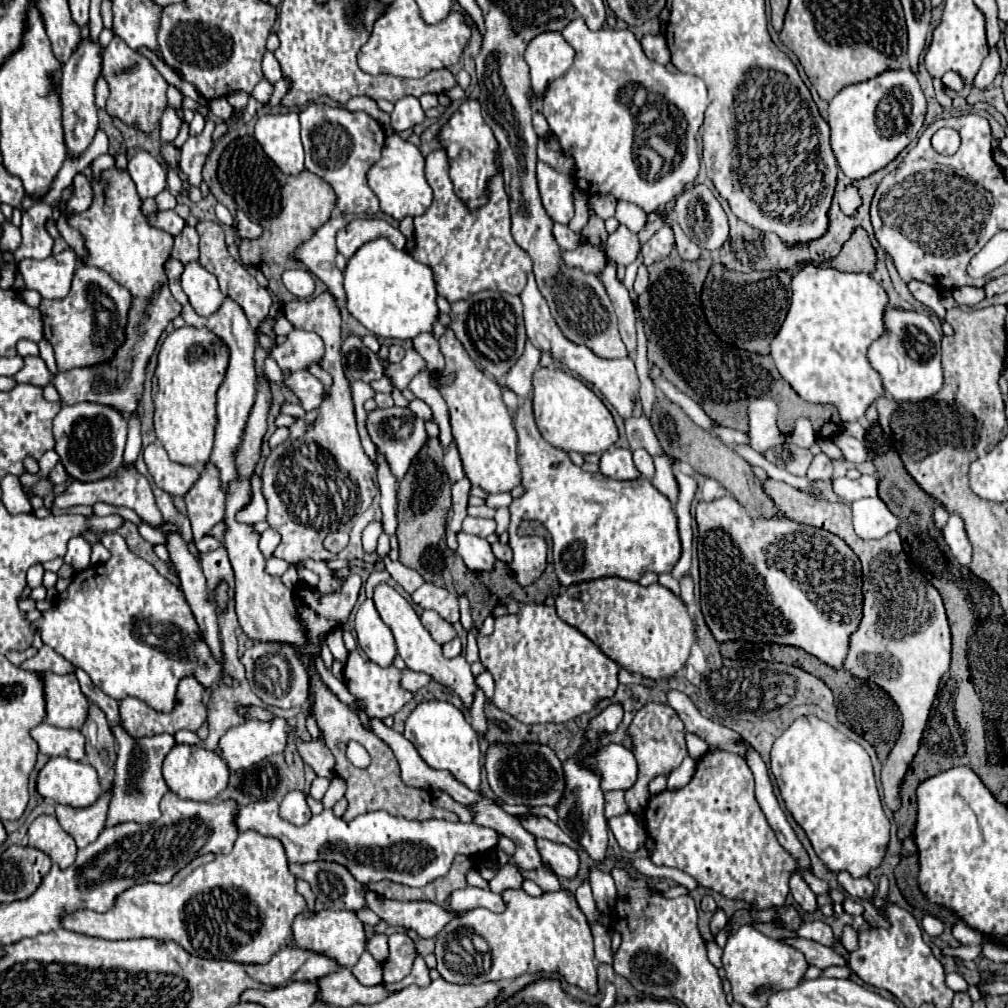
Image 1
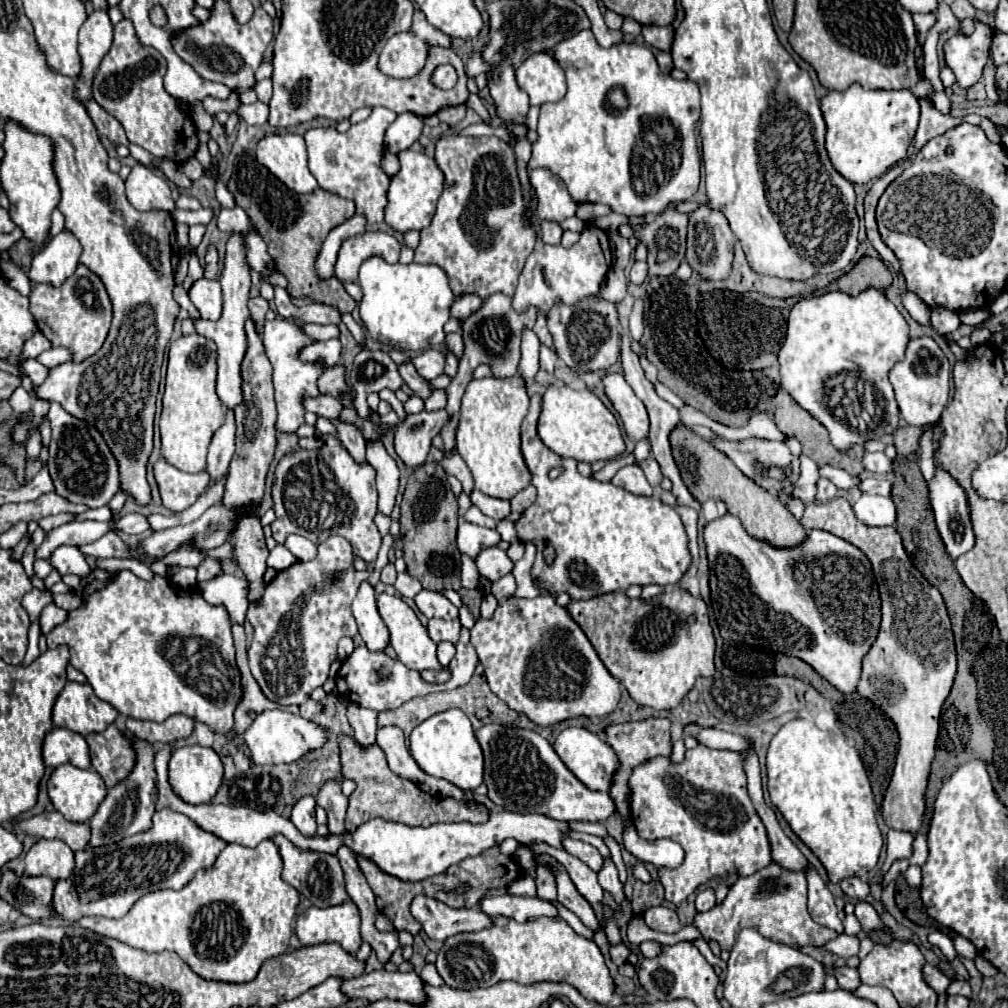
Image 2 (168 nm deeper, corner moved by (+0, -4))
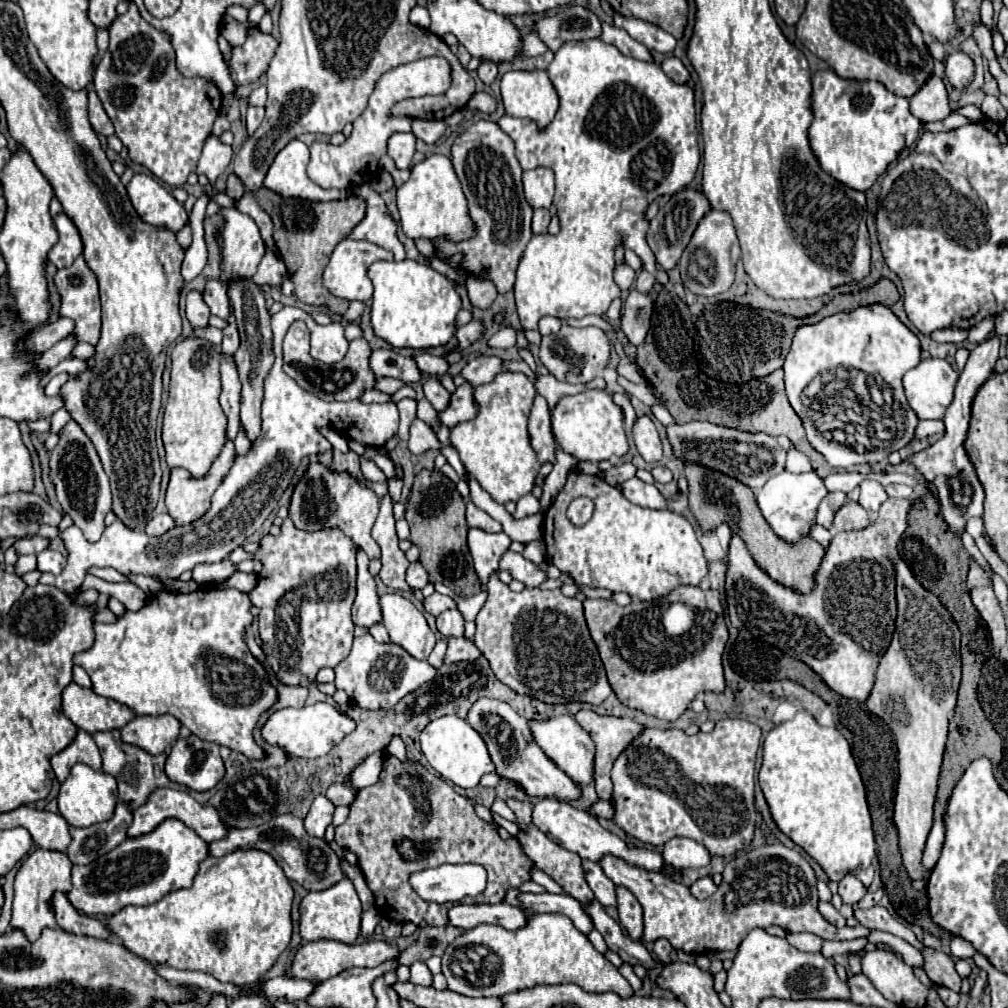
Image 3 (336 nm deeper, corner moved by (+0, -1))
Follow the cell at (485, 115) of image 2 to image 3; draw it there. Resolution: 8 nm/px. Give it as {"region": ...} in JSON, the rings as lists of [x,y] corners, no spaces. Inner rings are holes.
{"region":[[[581,40],[563,44],[563,48],[555,52],[547,74],[559,96],[559,110],[545,132],[539,132],[535,122],[527,118],[503,115],[497,122],[513,139],[515,156],[521,168],[547,166],[555,172],[557,180],[555,206],[559,234],[533,236],[517,268],[515,302],[521,326],[529,330],[535,330],[539,318],[546,315],[560,319],[583,318],[587,314],[603,316],[611,300],[619,298],[619,286],[613,282],[613,252],[619,244],[641,256],[643,269],[652,273],[656,282],[662,286],[667,284],[667,272],[657,270],[656,258],[645,240],[649,228],[645,210],[657,196],[671,194],[667,190],[685,188],[693,180],[701,158],[697,146],[693,90],[667,78],[659,64],[623,56],[615,46],[605,44],[603,40]]]}

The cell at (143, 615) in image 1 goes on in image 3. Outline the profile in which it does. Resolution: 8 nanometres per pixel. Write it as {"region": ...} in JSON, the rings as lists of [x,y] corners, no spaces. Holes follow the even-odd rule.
{"region":[[[235,588],[195,590],[189,594],[161,592],[139,610],[125,612],[115,624],[95,624],[95,646],[75,656],[75,664],[83,666],[99,696],[129,706],[137,716],[173,714],[201,740],[227,746],[251,760],[263,760],[265,750],[253,740],[253,728],[261,714],[269,710],[279,694],[271,686],[265,666],[251,656],[245,644],[245,630],[253,624],[251,602],[247,594]]]}

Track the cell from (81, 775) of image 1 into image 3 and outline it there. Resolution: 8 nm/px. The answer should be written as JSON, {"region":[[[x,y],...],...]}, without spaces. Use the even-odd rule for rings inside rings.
{"region":[[[75,764],[67,776],[67,780],[61,784],[59,796],[59,814],[75,828],[89,828],[97,822],[105,822],[113,816],[115,804],[117,804],[117,782],[111,774],[97,772],[89,768],[87,764]]]}

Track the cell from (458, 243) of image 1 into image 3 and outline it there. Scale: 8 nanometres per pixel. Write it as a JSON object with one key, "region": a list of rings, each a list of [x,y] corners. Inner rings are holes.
{"region":[[[479,120],[461,136],[457,136],[451,160],[463,184],[463,192],[469,200],[469,212],[479,232],[475,240],[465,240],[463,244],[447,244],[447,240],[435,240],[435,246],[439,248],[441,258],[451,256],[451,252],[463,252],[463,268],[467,268],[469,274],[495,282],[499,292],[509,292],[513,290],[515,270],[521,262],[523,250],[533,236],[533,208],[527,204],[523,194],[523,170],[515,160],[513,140],[499,128],[497,122]]]}

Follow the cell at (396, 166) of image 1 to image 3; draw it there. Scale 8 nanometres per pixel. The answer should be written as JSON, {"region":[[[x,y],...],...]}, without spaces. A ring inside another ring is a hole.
{"region":[[[433,154],[411,168],[409,182],[397,188],[397,208],[401,214],[401,228],[413,240],[445,238],[449,242],[461,242],[477,234],[475,222],[469,216],[467,198],[463,194],[451,158],[441,154]]]}

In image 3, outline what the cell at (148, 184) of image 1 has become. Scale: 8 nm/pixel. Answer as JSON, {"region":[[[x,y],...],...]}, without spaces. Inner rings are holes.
{"region":[[[135,174],[127,184],[127,194],[143,222],[155,228],[167,228],[177,234],[187,222],[189,214],[153,176]]]}

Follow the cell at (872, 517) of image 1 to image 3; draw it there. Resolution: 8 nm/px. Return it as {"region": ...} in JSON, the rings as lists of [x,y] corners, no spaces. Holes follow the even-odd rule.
{"region":[[[863,480],[861,482],[861,498],[859,498],[859,504],[871,512],[871,514],[877,514],[879,506],[887,500],[887,492],[885,488],[877,482],[877,480]]]}

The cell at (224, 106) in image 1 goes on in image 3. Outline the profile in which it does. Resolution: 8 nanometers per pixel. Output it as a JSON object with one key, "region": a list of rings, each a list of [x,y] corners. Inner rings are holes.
{"region":[[[249,106],[249,110],[247,110],[247,118],[245,118],[245,122],[247,122],[247,132],[249,132],[249,136],[259,128],[259,124],[261,124],[261,120],[263,120],[263,114],[265,114],[265,110],[263,108],[255,108],[255,106]]]}

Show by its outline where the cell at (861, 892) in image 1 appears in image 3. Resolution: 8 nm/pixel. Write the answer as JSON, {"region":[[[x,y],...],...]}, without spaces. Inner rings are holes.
{"region":[[[847,874],[841,882],[839,882],[839,896],[843,898],[843,904],[857,904],[863,896],[865,896],[867,888],[853,876],[853,874]]]}

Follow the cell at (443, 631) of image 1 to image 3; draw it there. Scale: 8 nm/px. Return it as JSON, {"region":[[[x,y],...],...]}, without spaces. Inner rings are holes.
{"region":[[[455,608],[455,610],[445,610],[443,614],[437,616],[437,630],[451,638],[451,636],[463,636],[463,614]]]}

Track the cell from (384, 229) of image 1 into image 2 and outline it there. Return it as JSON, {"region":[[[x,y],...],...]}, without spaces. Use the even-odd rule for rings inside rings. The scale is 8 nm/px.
{"region":[[[367,231],[349,237],[343,241],[339,249],[335,277],[339,281],[357,283],[357,271],[365,259],[369,259],[371,255],[381,255],[383,259],[387,259],[387,263],[397,263],[399,253],[401,253],[401,243],[389,233]]]}

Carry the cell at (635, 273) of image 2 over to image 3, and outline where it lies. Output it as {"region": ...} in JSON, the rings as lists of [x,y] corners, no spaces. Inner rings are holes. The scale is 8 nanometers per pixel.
{"region":[[[641,270],[641,272],[637,274],[635,288],[637,288],[641,294],[651,294],[653,284],[655,284],[655,278],[653,278],[653,276],[651,276],[647,270]]]}

